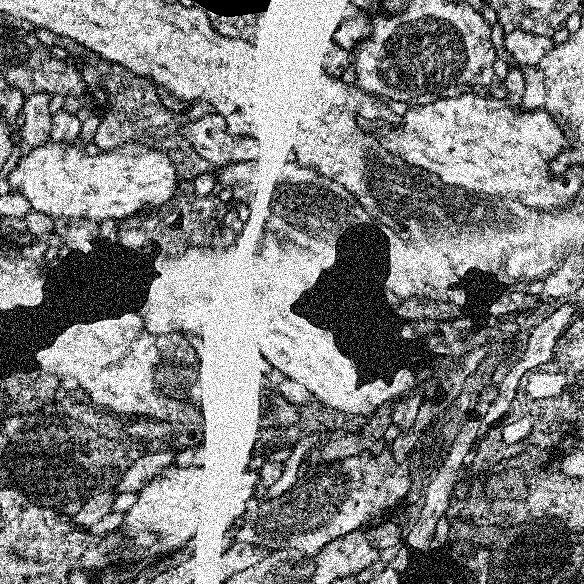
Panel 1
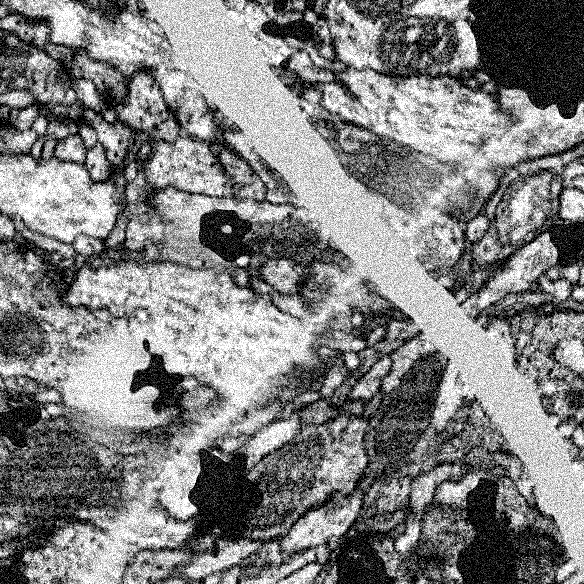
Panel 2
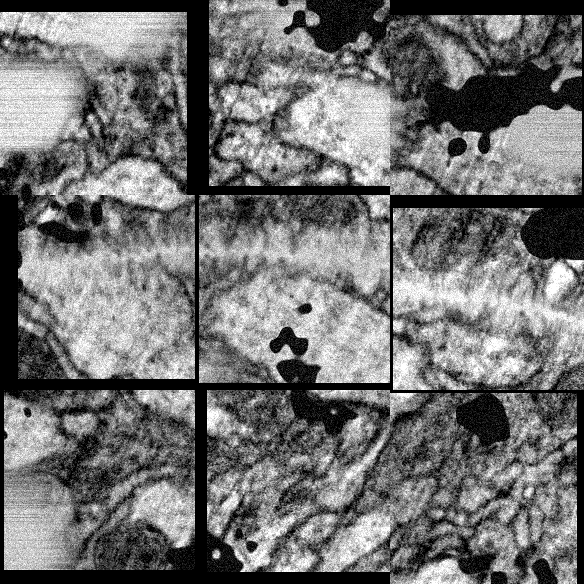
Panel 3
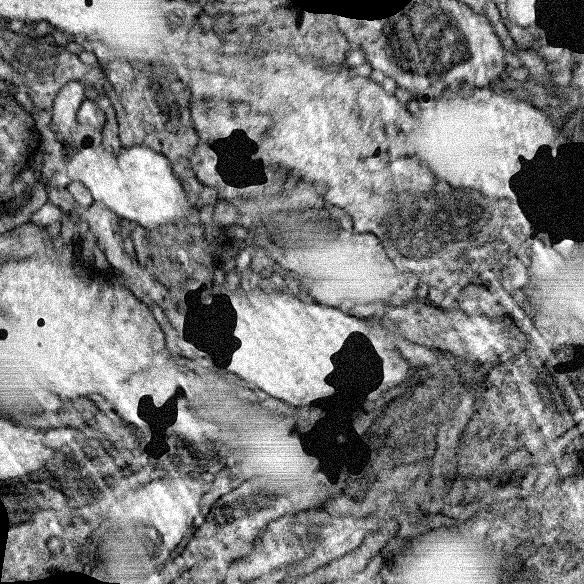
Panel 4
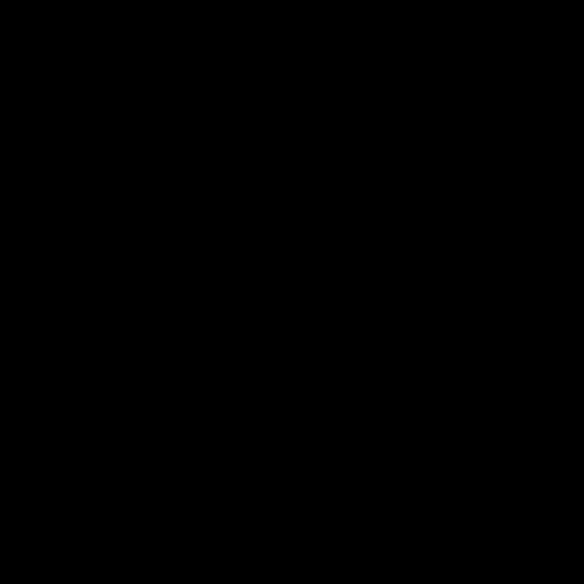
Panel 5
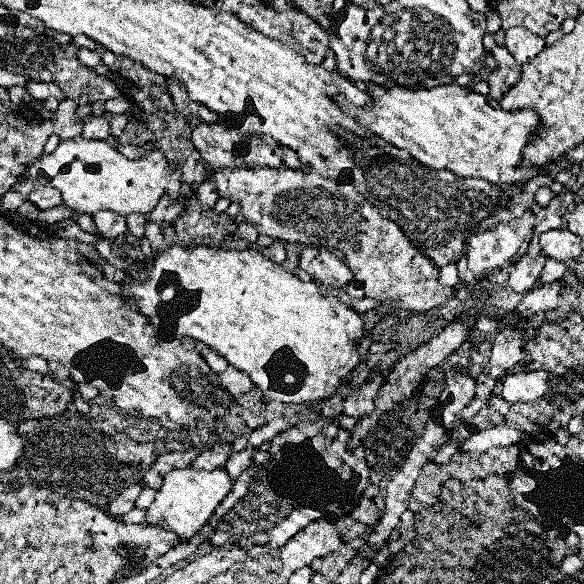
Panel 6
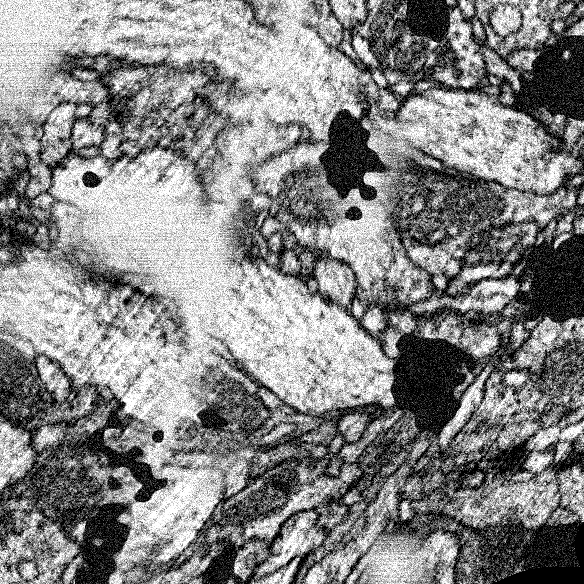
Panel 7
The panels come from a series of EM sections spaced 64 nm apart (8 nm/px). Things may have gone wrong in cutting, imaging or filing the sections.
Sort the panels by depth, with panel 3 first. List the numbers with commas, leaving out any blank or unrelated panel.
3, 4, 7, 1, 6, 2

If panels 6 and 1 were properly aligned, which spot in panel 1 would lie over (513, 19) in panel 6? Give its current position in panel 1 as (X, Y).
(517, 20)

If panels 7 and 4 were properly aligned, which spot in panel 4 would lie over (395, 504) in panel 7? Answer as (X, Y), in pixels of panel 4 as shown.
(394, 518)

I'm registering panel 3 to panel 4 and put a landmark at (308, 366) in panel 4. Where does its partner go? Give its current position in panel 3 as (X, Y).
(329, 361)

